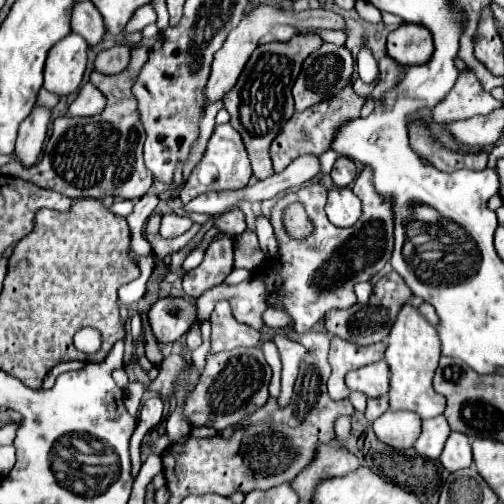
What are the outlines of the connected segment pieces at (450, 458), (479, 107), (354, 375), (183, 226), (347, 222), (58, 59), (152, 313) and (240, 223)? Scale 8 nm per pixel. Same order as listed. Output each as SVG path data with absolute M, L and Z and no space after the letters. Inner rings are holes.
M452 431L446 445L444 445L444 451L440 455L440 463L448 471L460 471L460 469L470 467L472 465L470 445L472 445L472 439L468 435Z
M462 71L448 97L432 109L432 117L438 123L452 123L474 115L488 115L496 107L502 107L502 103L482 89L476 75L472 71Z
M378 361L360 369L354 369L346 375L346 385L352 391L360 391L366 397L382 397L388 393L390 369L386 361Z
M164 215L162 217L162 225L160 225L160 235L164 239L172 239L178 237L182 233L186 233L192 227L192 219L190 217L178 217L178 215Z
M336 187L328 193L326 215L336 227L352 227L360 219L360 199L350 187Z
M76 33L58 41L48 53L42 87L56 95L76 93L86 71L86 53L88 45Z
M164 297L158 299L156 305L152 305L152 309L148 311L150 329L160 343L178 341L196 319L198 315L194 305L186 303L184 299Z
M236 207L236 209L220 215L220 217L216 219L216 227L220 227L224 233L228 233L228 235L232 235L232 237L238 237L238 235L246 229L246 221L244 221L242 209Z

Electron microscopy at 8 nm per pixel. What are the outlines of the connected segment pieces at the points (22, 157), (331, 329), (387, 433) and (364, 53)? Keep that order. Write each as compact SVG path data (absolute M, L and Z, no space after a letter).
M36 107L24 119L24 125L20 125L14 155L20 163L24 163L24 167L34 165L38 161L38 155L40 155L44 139L46 139L48 123L50 123L50 109Z
M392 271L384 277L380 277L374 285L374 293L370 297L370 305L352 305L352 309L344 309L344 311L330 311L324 321L326 321L326 329L330 335L342 337L346 341L358 343L358 345L372 345L378 341L386 341L386 337L390 335L390 329L396 321L398 311L410 301L412 291L408 289L408 285L404 283L404 279Z
M386 411L382 417L374 421L376 437L398 449L410 449L420 435L420 417L412 411Z
M363 43L356 59L356 65L359 78L365 83L371 83L378 76L377 62L372 56L370 49Z

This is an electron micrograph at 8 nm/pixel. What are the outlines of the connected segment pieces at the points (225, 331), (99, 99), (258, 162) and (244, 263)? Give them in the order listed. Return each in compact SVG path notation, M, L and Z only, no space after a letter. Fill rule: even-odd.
M220 301L212 312L212 351L228 351L234 347L254 347L260 343L260 333L244 323L238 323L232 315L228 301Z
M86 83L78 91L76 99L70 103L68 115L72 115L72 117L92 117L92 115L98 115L104 109L104 105L106 105L104 95L92 83Z
M296 33L288 43L266 43L260 45L252 57L248 59L236 87L232 93L224 97L224 109L230 113L230 125L240 133L254 175L262 181L272 175L272 161L268 155L268 147L276 133L282 129L284 121L290 119L294 113L294 101L292 101L292 85L300 73L302 63L306 57L316 51L322 45L322 37L316 33Z
M246 229L234 243L234 265L244 267L252 273L258 267L262 267L262 263L264 263L264 253L258 245L258 237L250 229Z

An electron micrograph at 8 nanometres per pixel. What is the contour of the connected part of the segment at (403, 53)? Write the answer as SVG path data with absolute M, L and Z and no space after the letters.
M402 23L388 35L388 55L400 65L422 65L434 53L432 33L424 25Z

